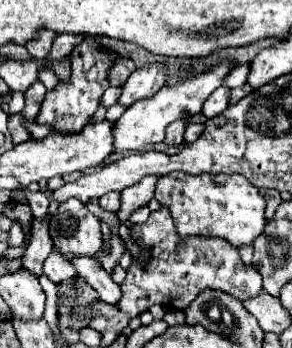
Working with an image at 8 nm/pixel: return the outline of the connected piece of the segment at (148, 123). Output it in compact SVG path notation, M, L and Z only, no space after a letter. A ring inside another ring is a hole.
M222 60L218 66L214 66L212 70L206 70L204 74L200 76L194 76L194 78L188 78L184 82L178 82L174 86L164 86L160 88L152 98L146 98L146 100L140 100L140 102L134 102L116 122L114 122L114 130L112 130L112 136L114 136L114 152L120 154L120 152L138 152L146 146L154 146L158 142L164 140L164 130L170 122L174 122L176 118L184 116L184 114L198 114L202 110L202 104L204 100L222 84L222 78L232 70L232 64L230 60Z

